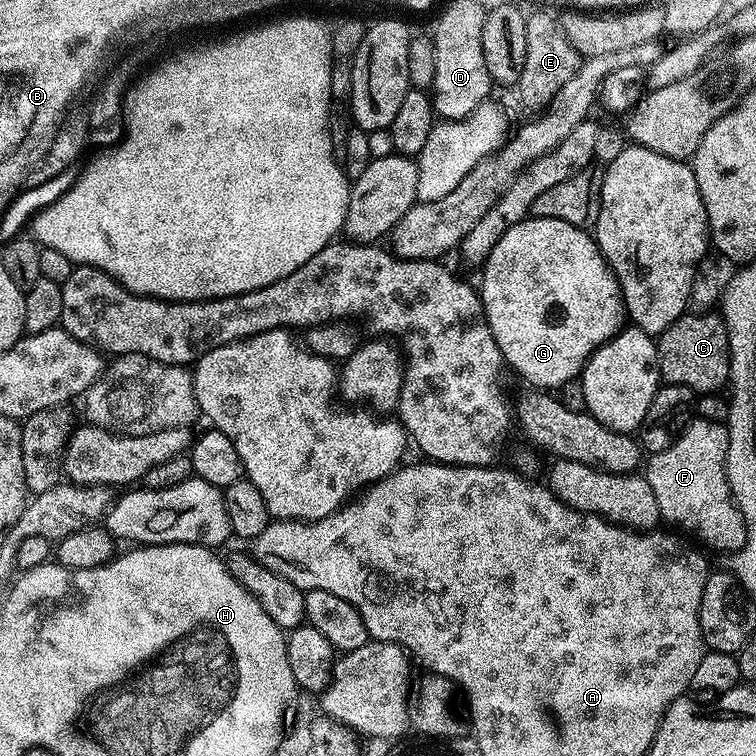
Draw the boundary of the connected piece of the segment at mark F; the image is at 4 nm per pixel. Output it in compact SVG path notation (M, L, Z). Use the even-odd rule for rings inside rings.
M697 417L684 426L670 447L647 459L644 477L654 490L665 523L676 524L714 549L731 554L745 544L746 532L744 519L729 486L728 454L727 425Z

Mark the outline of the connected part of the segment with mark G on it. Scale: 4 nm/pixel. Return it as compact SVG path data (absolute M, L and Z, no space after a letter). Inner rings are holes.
M532 216L517 224L509 224L508 228L498 238L494 250L490 250L488 261L483 264L482 272L484 277L478 283L480 301L484 304L484 313L488 319L490 330L498 342L498 350L504 355L504 363L510 369L513 368L524 380L529 380L531 387L536 390L556 390L563 384L568 384L572 379L581 375L582 369L588 363L588 357L596 352L608 340L612 339L620 331L626 320L624 311L624 299L620 297L620 284L612 272L611 266L606 262L606 258L601 254L600 247L596 245L591 231L579 228L568 222L562 222L558 218L542 218Z

